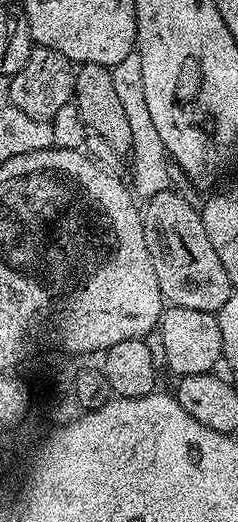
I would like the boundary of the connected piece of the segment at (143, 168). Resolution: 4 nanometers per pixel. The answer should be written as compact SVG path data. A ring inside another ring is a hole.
M131 53L114 66L111 77L117 91L117 98L128 119L131 140L131 188L134 195L141 200L148 200L157 193L170 189L171 176L169 174L169 160L166 148L161 142L161 134L157 126L153 126L153 118L150 117L149 106L146 105L145 86L141 79L141 60L138 53ZM169 165L169 166L168 166Z

